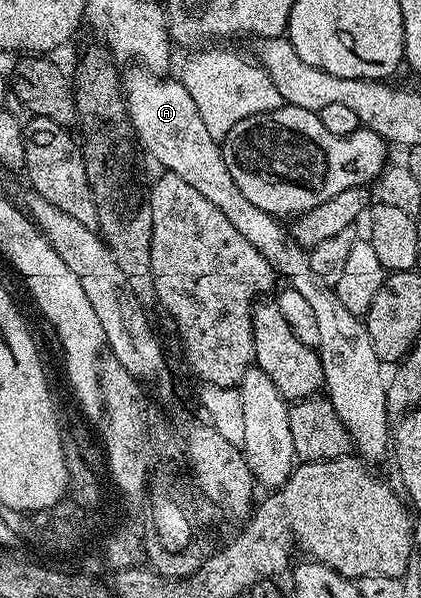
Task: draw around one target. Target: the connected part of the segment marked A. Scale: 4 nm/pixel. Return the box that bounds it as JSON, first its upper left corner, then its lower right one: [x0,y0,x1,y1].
[126,71,391,461]

